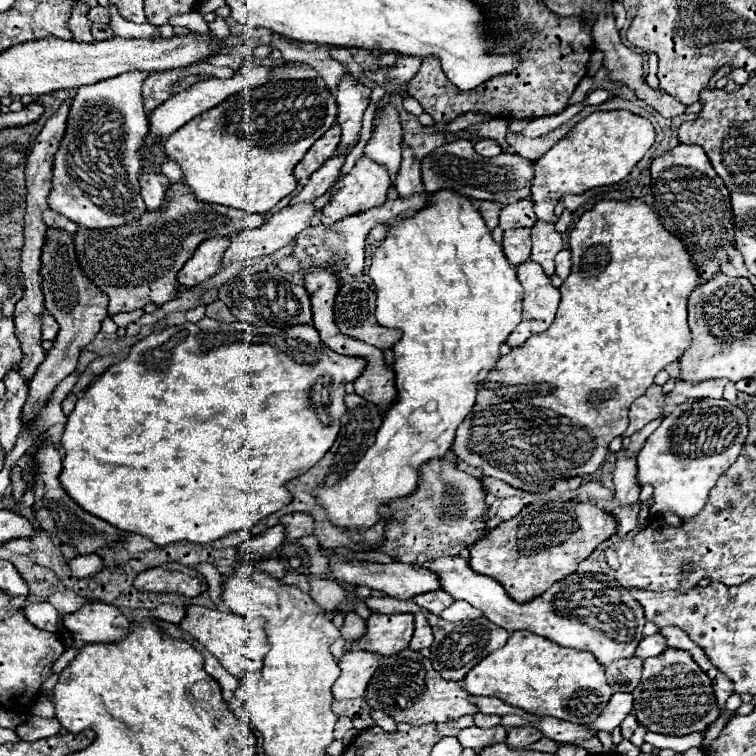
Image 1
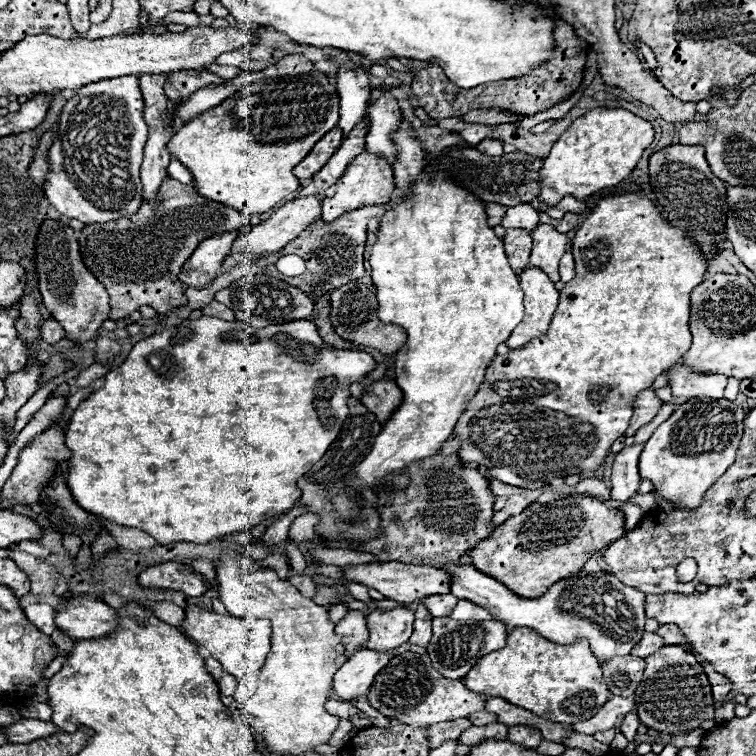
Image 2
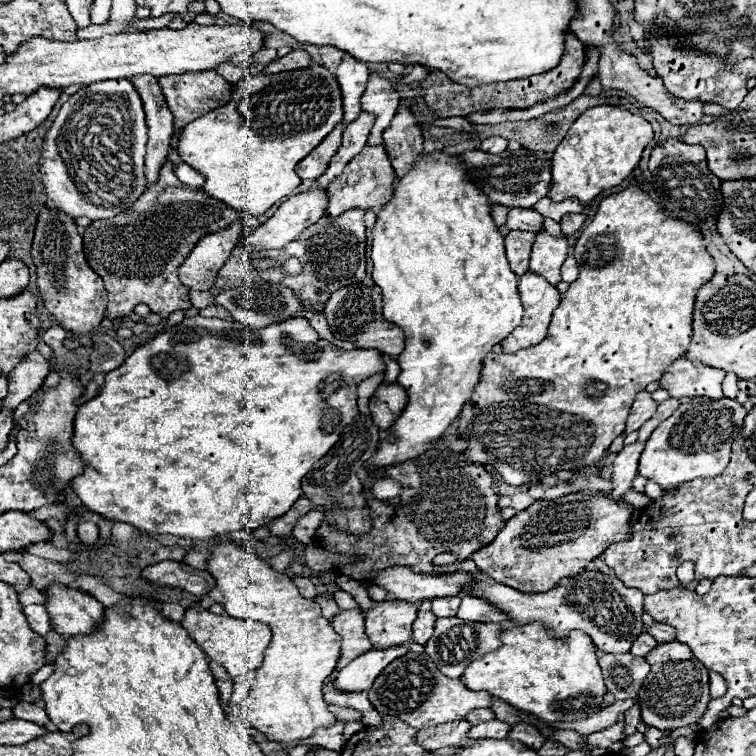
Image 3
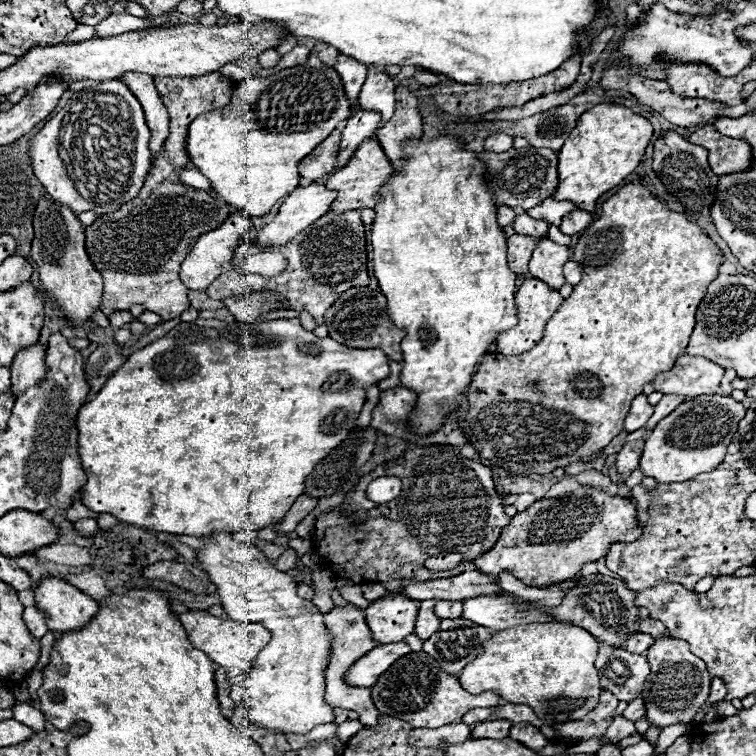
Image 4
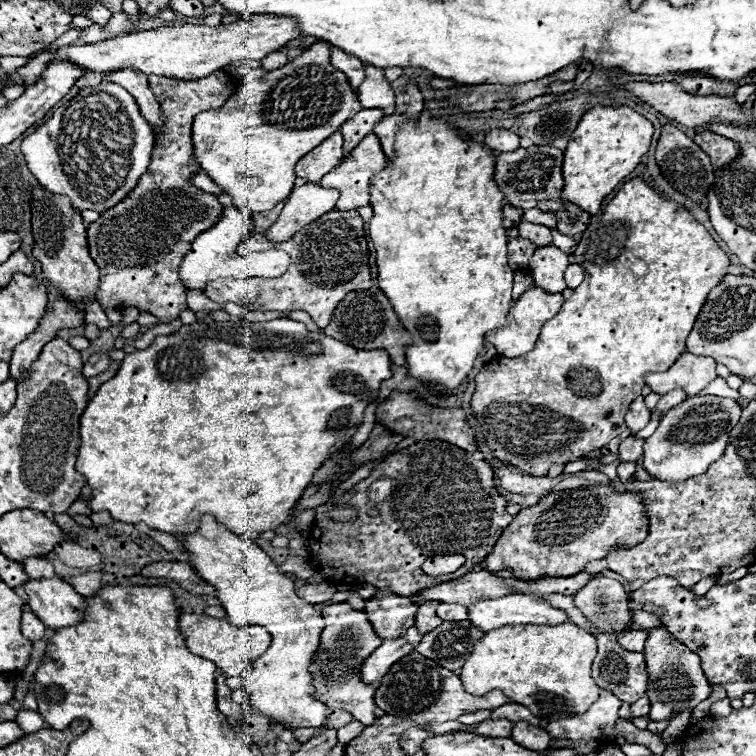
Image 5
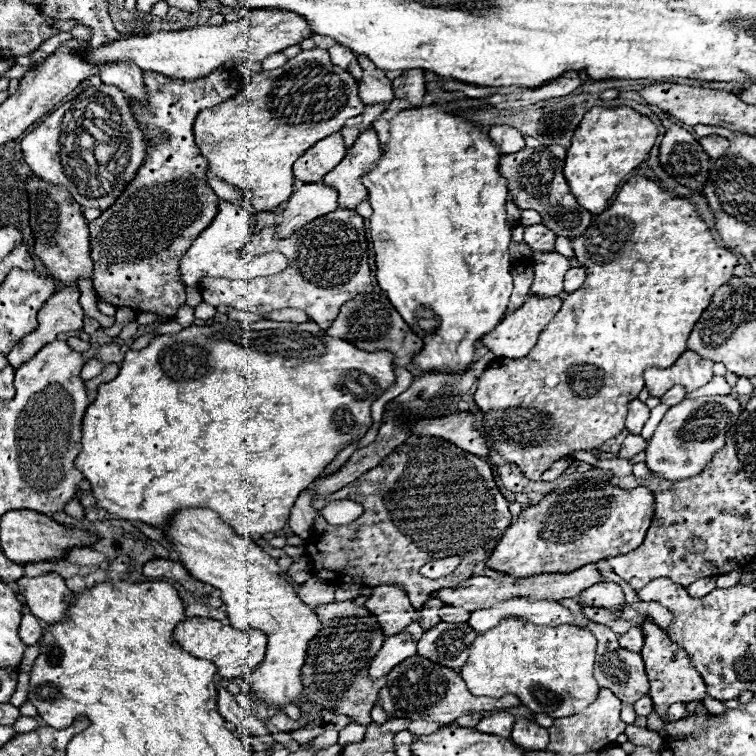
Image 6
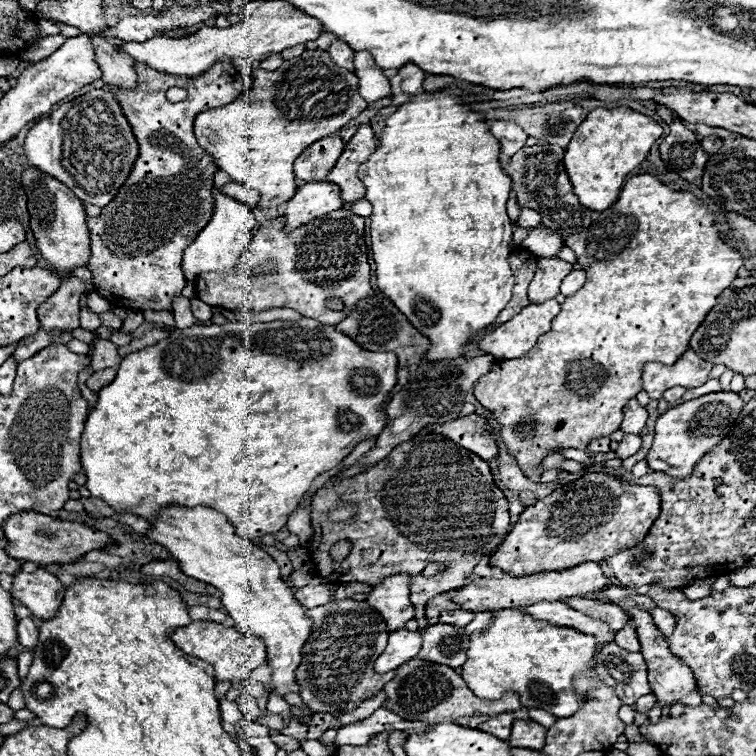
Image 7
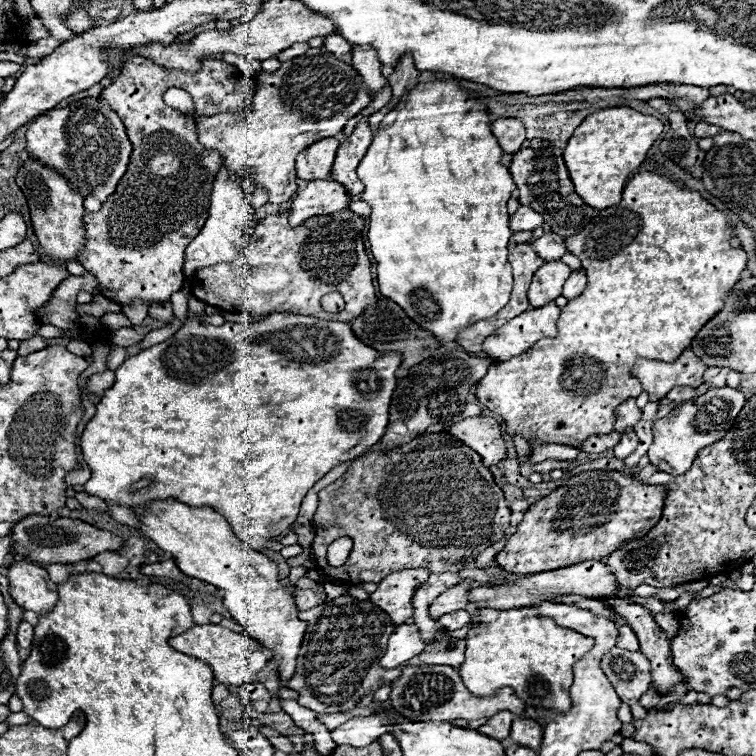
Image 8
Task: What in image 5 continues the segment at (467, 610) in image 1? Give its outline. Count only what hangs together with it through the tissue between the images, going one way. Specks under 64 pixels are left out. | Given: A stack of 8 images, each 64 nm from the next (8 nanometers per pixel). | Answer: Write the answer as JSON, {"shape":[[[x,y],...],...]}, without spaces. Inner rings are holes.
{"shape":[[[508,594],[504,598],[494,600],[478,600],[468,606],[468,620],[488,632],[506,624],[548,624],[556,626],[568,622],[564,610],[552,608],[542,600],[522,596],[522,594]]]}

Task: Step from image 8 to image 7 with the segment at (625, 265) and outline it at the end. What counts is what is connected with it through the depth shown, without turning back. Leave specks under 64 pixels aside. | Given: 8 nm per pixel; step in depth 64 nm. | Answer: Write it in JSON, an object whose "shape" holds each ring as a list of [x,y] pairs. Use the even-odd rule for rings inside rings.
{"shape":[[[640,174],[640,176],[632,176],[618,200],[614,202],[614,206],[610,206],[608,210],[600,212],[598,218],[586,228],[586,232],[582,234],[574,234],[566,238],[566,246],[572,248],[578,256],[578,264],[586,270],[586,286],[582,286],[582,290],[578,290],[574,296],[568,296],[560,314],[552,320],[552,328],[550,332],[540,336],[540,342],[536,342],[536,346],[524,354],[522,358],[514,358],[514,360],[496,360],[492,364],[492,370],[488,374],[484,374],[476,388],[474,388],[474,396],[476,400],[490,410],[496,420],[502,424],[500,428],[500,438],[502,444],[506,446],[506,450],[516,458],[518,466],[522,468],[522,472],[532,480],[532,482],[540,482],[540,464],[544,462],[546,456],[552,456],[564,448],[578,448],[578,450],[586,450],[586,446],[596,440],[596,438],[604,438],[610,436],[612,432],[620,430],[620,422],[624,418],[624,406],[630,398],[636,398],[636,394],[642,390],[642,368],[648,362],[660,362],[660,364],[674,364],[678,360],[678,356],[682,356],[688,350],[688,342],[692,338],[692,334],[696,332],[696,328],[700,326],[700,322],[704,320],[704,316],[714,308],[714,304],[718,302],[718,294],[722,290],[726,290],[732,280],[738,276],[738,268],[744,264],[744,258],[738,250],[730,248],[724,244],[724,240],[720,238],[720,230],[716,226],[716,216],[690,192],[674,192],[670,190],[666,184],[662,184],[660,180],[656,180],[650,174]]]}

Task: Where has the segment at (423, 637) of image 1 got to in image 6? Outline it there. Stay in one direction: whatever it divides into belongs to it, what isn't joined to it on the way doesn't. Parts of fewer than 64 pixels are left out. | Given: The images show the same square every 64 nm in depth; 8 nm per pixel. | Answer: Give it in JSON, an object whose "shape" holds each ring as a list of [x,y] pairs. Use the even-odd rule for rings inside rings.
{"shape":[[[430,598],[424,606],[422,606],[422,610],[420,610],[420,626],[422,626],[422,630],[428,630],[428,628],[432,628],[432,626],[436,626],[436,622],[440,622],[440,618],[438,618],[438,608],[440,606],[444,606],[444,602],[440,602],[438,598]]]}

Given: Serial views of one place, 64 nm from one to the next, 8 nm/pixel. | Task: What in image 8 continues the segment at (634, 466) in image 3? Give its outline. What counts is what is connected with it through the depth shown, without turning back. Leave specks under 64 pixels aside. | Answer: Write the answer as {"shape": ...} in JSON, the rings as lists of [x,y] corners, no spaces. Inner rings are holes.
{"shape":[[[628,430],[622,434],[622,440],[614,446],[614,456],[616,458],[626,458],[628,454],[632,454],[638,446],[638,436],[634,434],[634,430]]]}

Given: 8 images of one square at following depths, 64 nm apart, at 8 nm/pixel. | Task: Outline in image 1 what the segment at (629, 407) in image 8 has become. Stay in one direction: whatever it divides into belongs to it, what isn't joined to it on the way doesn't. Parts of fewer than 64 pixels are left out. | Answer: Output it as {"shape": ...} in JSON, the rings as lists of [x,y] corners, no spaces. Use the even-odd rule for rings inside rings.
{"shape":[[[652,384],[646,394],[642,394],[640,398],[636,398],[636,402],[630,406],[630,424],[624,430],[622,436],[632,436],[634,432],[638,432],[642,426],[646,426],[648,422],[660,418],[664,414],[664,406],[666,406],[666,394],[662,392],[662,386]]]}

